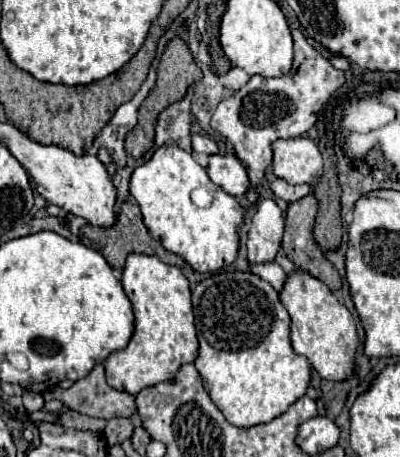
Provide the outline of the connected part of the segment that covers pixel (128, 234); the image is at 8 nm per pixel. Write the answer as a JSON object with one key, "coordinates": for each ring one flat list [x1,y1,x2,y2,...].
{"coordinates":[[127,201,127,203,121,205,119,221,117,221,111,229,99,229,99,227,93,227,93,225,83,225,83,227,81,227,81,243,87,245,87,247,91,247,91,249,95,249,95,251,99,251,99,253,107,259,107,263,109,263,113,269,119,269,119,271,123,271,125,259,127,259,131,253,155,255,155,257,159,257,163,263,175,265,175,267,179,267,179,269,183,269,183,265,185,265,185,261,183,261,179,255,173,255,173,253,165,251,159,241,151,239,147,227,145,227,145,223,143,223,141,211,139,211,139,207,137,207,135,201]]}

